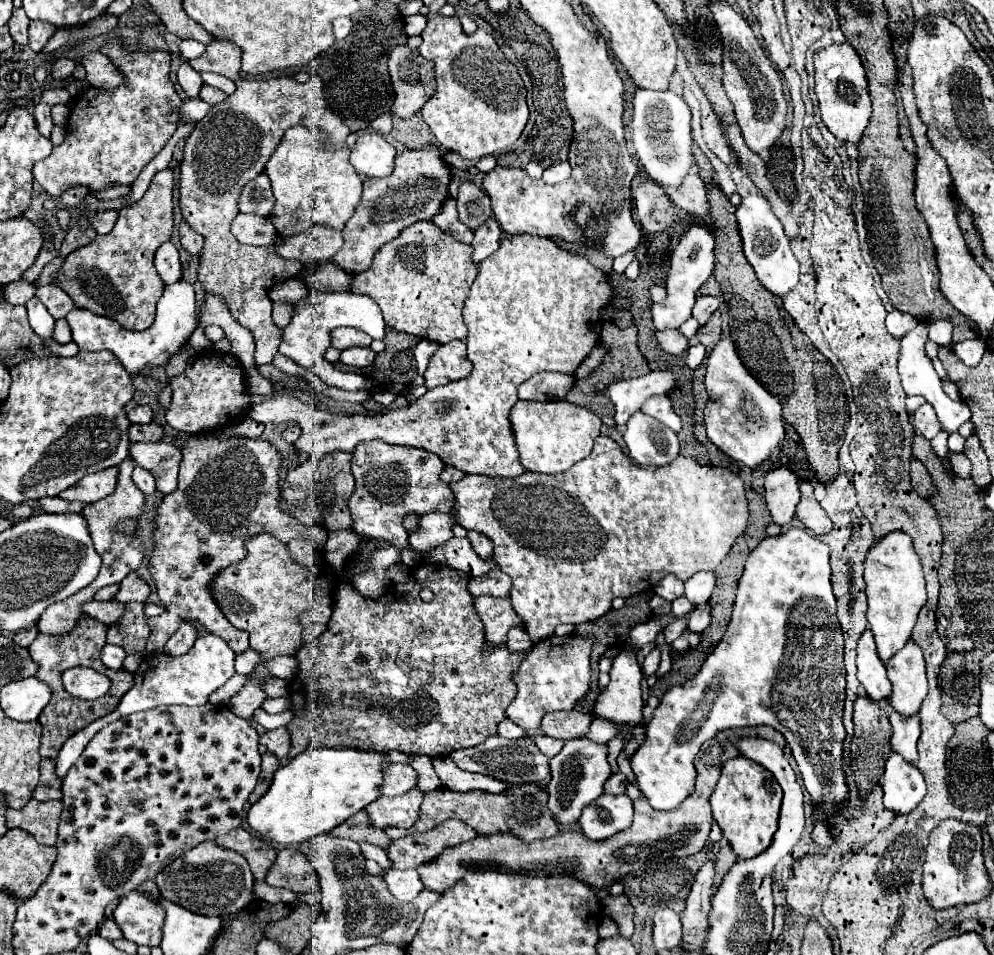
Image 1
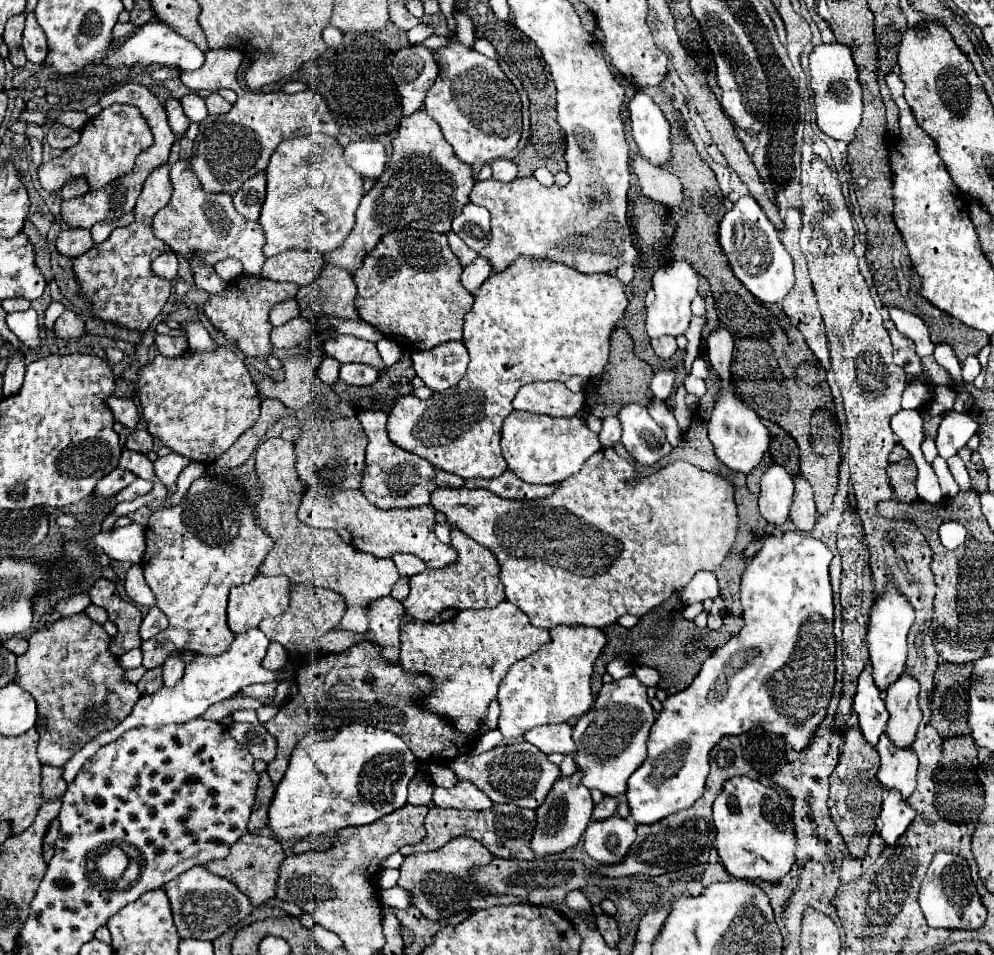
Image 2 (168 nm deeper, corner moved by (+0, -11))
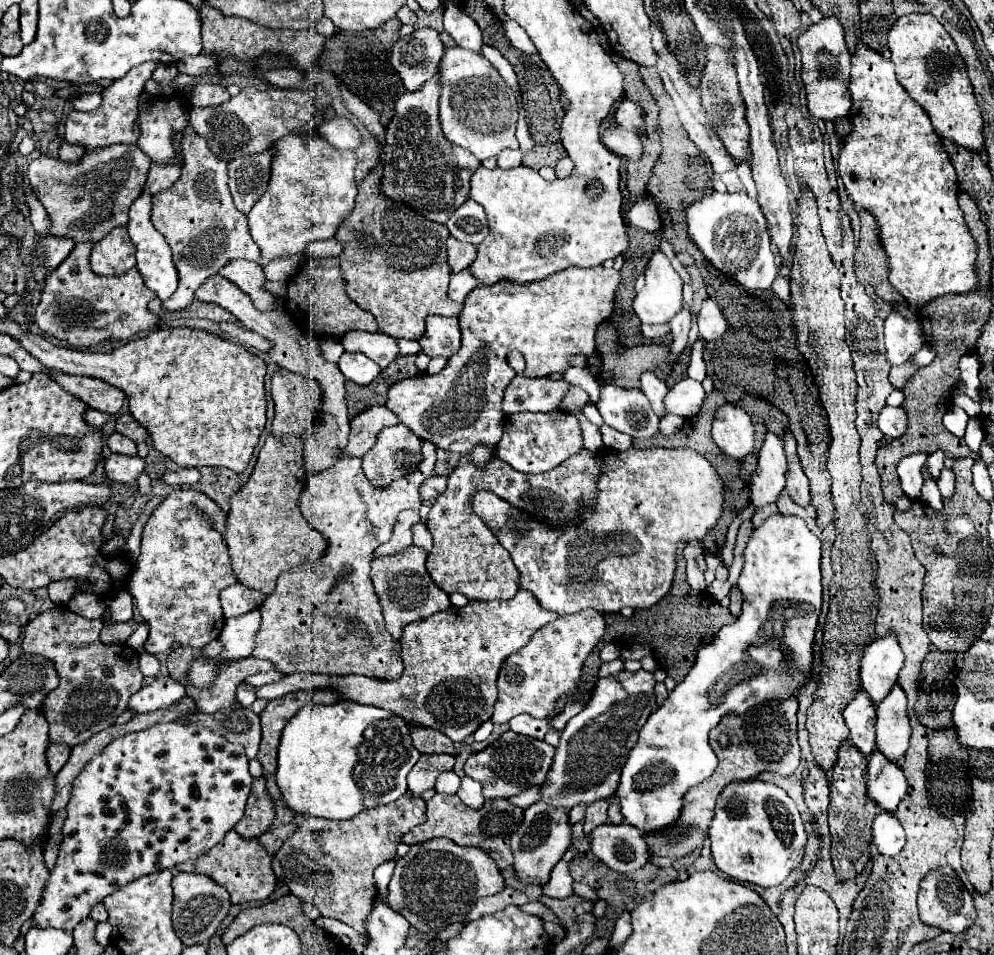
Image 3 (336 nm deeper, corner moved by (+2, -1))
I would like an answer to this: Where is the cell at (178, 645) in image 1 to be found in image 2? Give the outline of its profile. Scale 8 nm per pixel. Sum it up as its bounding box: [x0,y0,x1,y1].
[163,653,185,687]

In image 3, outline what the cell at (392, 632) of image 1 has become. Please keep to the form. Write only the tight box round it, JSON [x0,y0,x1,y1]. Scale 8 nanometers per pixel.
[257,691,345,801]

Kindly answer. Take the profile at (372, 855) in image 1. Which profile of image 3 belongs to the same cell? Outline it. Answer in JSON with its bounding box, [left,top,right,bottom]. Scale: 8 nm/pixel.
[375,859,395,895]

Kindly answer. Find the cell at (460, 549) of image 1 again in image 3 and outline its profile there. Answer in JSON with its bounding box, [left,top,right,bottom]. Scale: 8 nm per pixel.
[253,441,435,679]

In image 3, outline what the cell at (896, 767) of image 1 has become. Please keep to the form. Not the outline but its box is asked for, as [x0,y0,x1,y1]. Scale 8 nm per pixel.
[873,811,905,855]

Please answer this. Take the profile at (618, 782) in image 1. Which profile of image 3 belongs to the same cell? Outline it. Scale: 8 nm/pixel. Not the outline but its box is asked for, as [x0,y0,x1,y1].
[583,799,609,835]

